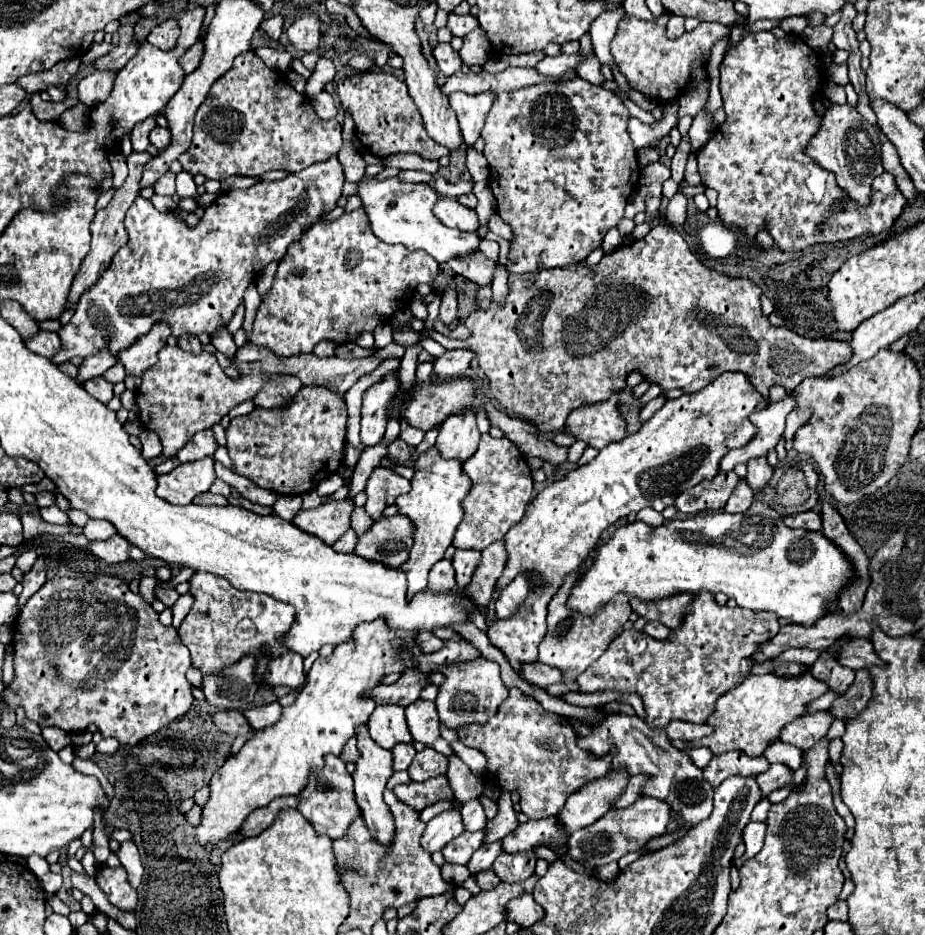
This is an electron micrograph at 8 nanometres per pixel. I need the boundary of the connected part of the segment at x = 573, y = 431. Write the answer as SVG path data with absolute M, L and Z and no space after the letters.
M612 391L612 397L606 401L586 403L584 407L574 409L566 419L564 431L594 449L604 449L612 441L622 441L628 431L618 409L618 397L620 391Z

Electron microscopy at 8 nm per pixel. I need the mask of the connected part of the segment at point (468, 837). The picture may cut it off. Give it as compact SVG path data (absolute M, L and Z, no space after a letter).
M464 831L462 835L458 835L456 839L452 839L452 843L448 843L442 853L446 859L454 859L454 863L460 863L460 865L466 865L472 857L472 853L482 845L486 837L486 831Z

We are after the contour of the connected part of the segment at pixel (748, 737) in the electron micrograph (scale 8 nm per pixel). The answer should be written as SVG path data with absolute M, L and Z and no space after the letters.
M804 669L804 675L796 675L796 679L780 679L780 675L748 675L738 687L728 691L716 701L716 711L708 719L708 725L714 725L714 733L696 741L694 745L710 747L714 755L726 753L732 749L744 751L750 757L764 755L770 741L780 737L780 731L792 723L798 715L806 711L806 707L824 695L828 685L812 677L810 669Z

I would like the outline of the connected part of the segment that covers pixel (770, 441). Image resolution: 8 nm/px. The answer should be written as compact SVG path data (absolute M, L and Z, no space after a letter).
M788 391L788 397L780 403L770 403L766 409L758 411L756 415L750 415L750 421L758 427L756 437L748 443L748 447L728 451L724 459L720 461L720 471L732 471L740 463L748 463L748 459L758 459L758 457L768 457L770 451L776 449L778 441L784 435L784 419L794 407L794 393Z

